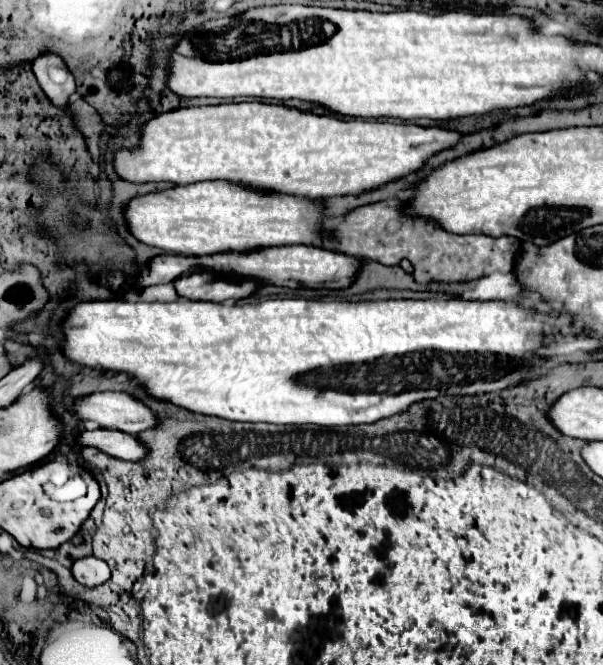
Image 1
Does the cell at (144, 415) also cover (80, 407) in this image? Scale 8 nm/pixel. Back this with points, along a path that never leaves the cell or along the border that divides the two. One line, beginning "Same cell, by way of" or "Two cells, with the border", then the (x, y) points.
Same cell, by way of (122, 414)

